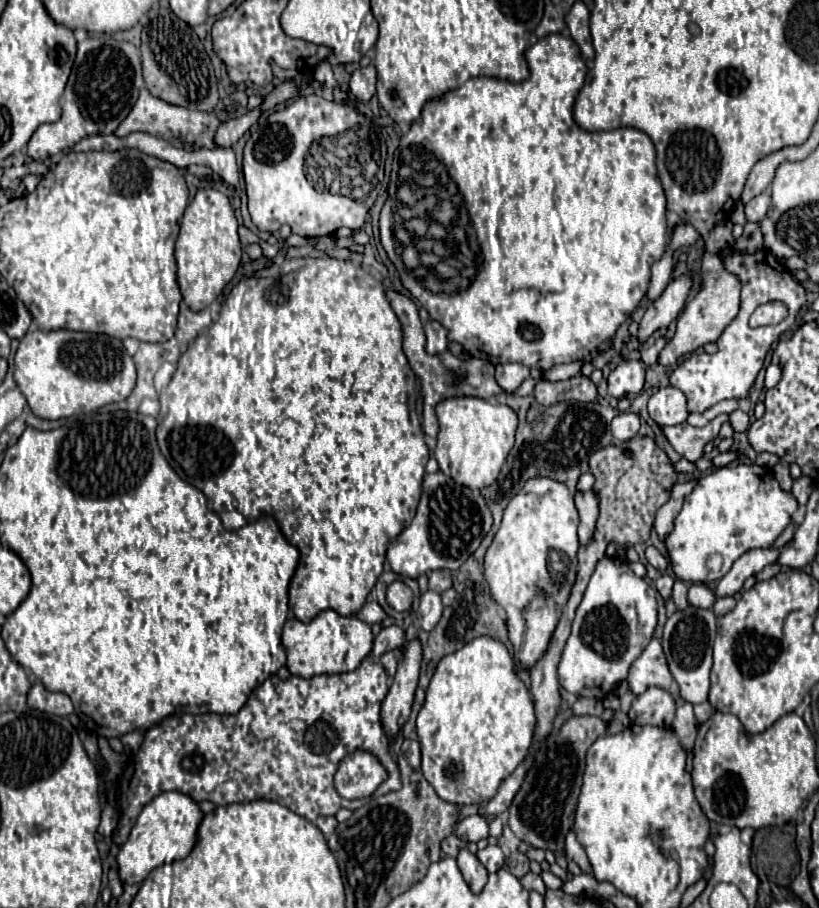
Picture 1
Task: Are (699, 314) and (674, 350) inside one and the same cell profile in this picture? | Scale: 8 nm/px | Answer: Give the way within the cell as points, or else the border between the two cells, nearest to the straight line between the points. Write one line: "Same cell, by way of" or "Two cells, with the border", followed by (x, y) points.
Same cell, by way of (685, 331)

